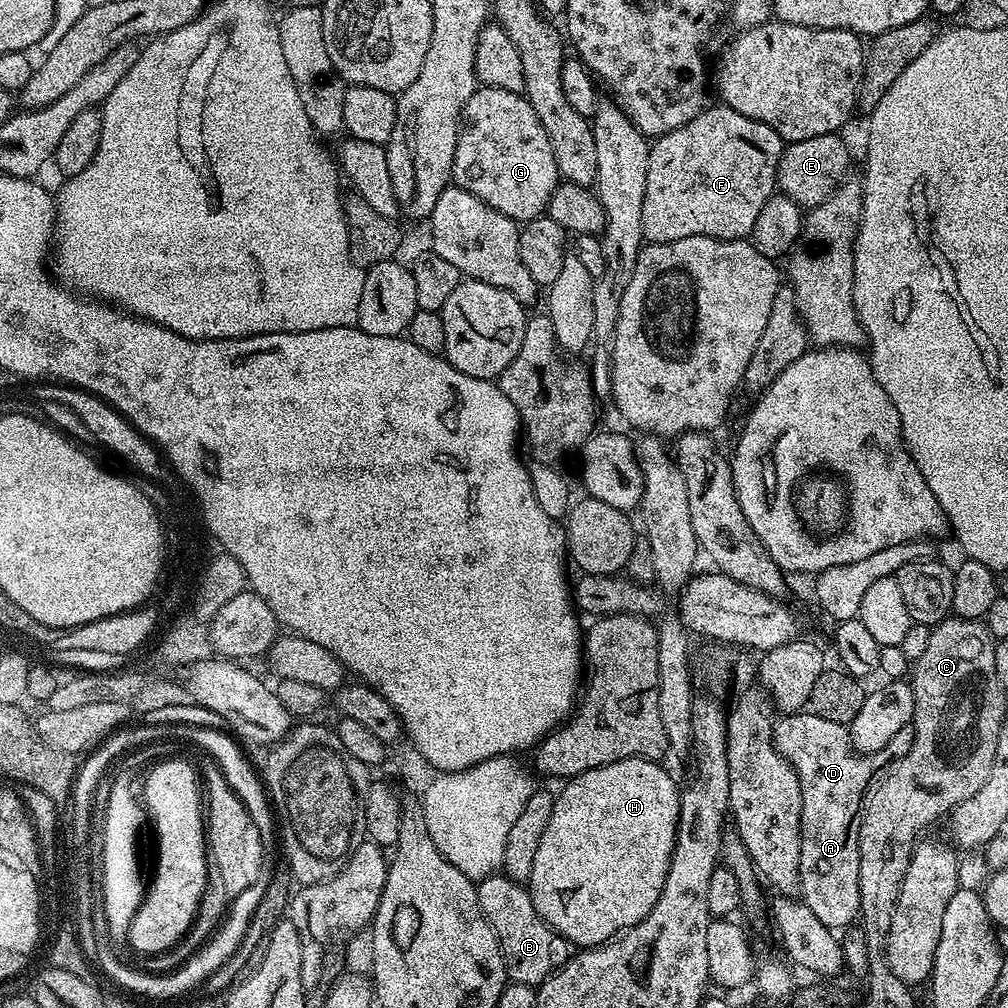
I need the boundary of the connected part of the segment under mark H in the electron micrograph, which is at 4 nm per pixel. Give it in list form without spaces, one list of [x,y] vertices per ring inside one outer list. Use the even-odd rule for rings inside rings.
[[[627,756],[606,766],[591,768],[571,777],[565,784],[568,785],[560,793],[555,793],[550,822],[546,830],[542,830],[527,869],[526,887],[537,912],[551,928],[583,950],[613,939],[621,930],[643,920],[655,906],[664,889],[672,849],[676,847],[680,788],[660,762],[643,760],[640,756]],[[571,892],[572,905],[556,908]]]

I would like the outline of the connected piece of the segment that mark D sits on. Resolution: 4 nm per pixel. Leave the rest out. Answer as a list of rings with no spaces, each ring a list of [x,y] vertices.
[[[801,710],[779,717],[781,720],[771,725],[770,739],[773,748],[787,764],[792,765],[800,783],[800,798],[806,798],[806,818],[810,828],[816,828],[818,822],[824,826],[826,820],[830,826],[848,822],[850,804],[858,798],[858,788],[869,786],[873,778],[887,769],[892,759],[883,752],[857,752],[850,746],[850,732],[838,722],[818,718],[818,714]]]

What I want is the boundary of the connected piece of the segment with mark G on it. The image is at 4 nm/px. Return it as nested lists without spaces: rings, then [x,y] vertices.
[[[477,87],[476,92],[464,103],[462,123],[458,129],[451,179],[455,187],[477,196],[483,204],[517,222],[527,222],[547,209],[552,192],[562,177],[546,130],[532,108],[526,95],[504,88]]]

